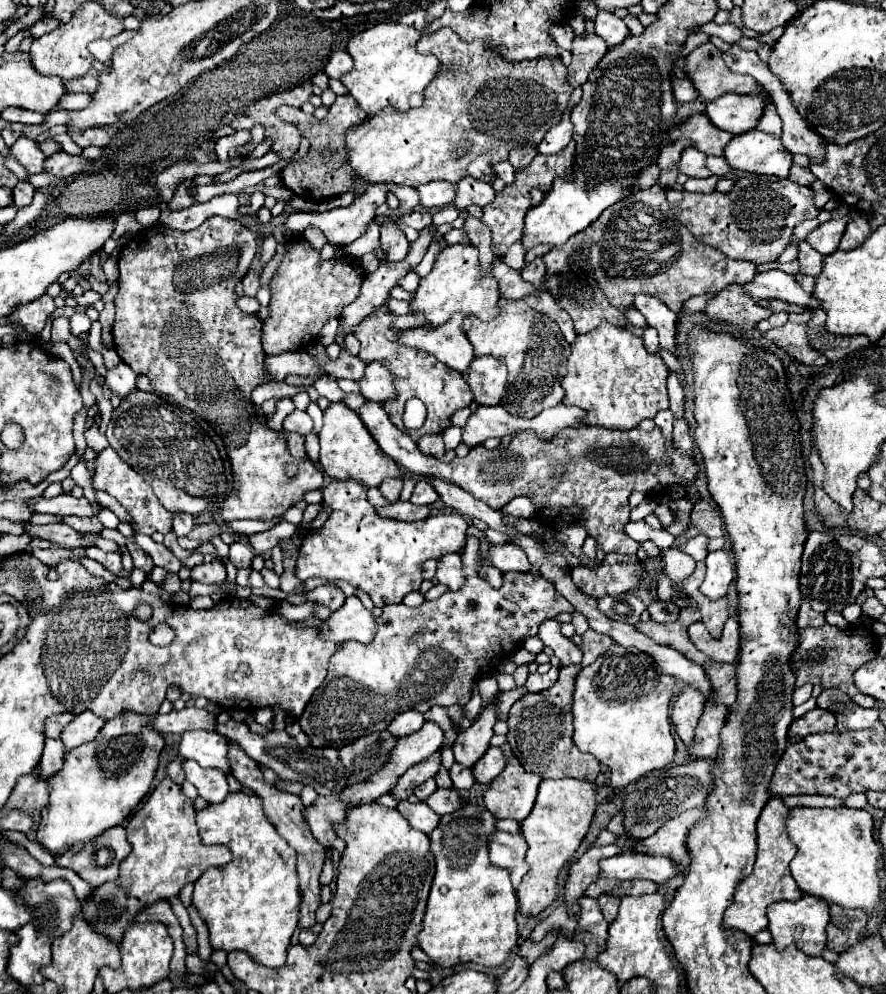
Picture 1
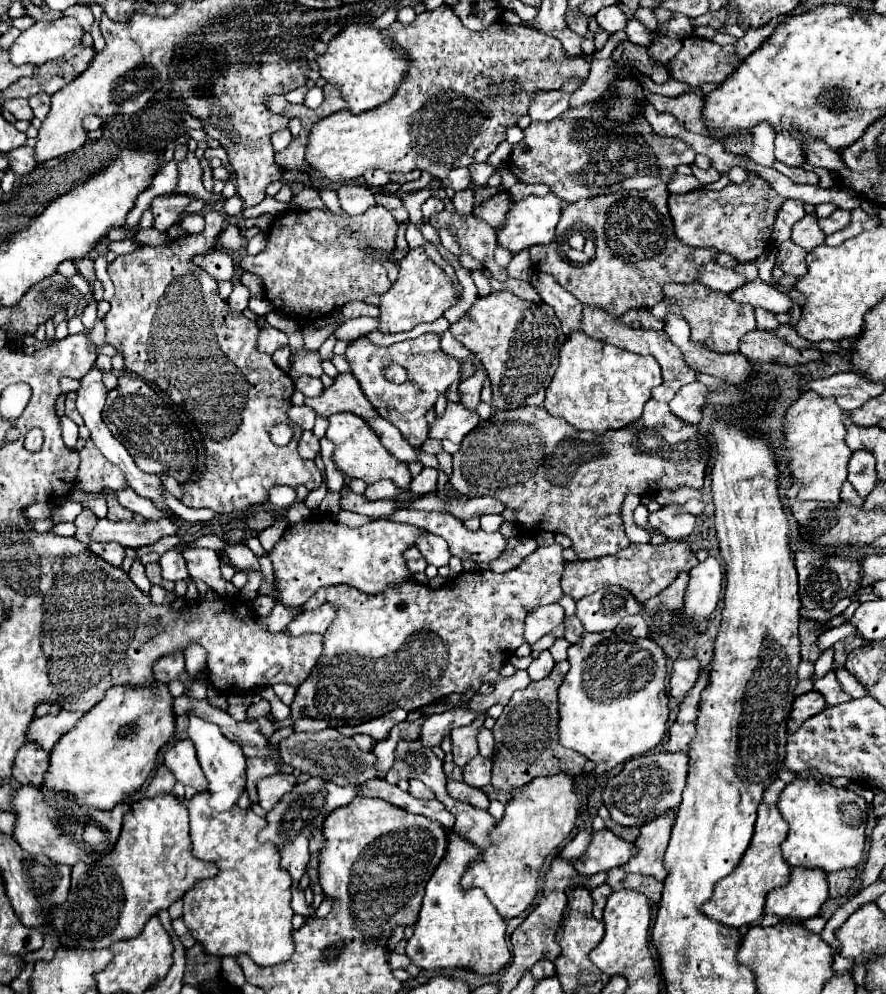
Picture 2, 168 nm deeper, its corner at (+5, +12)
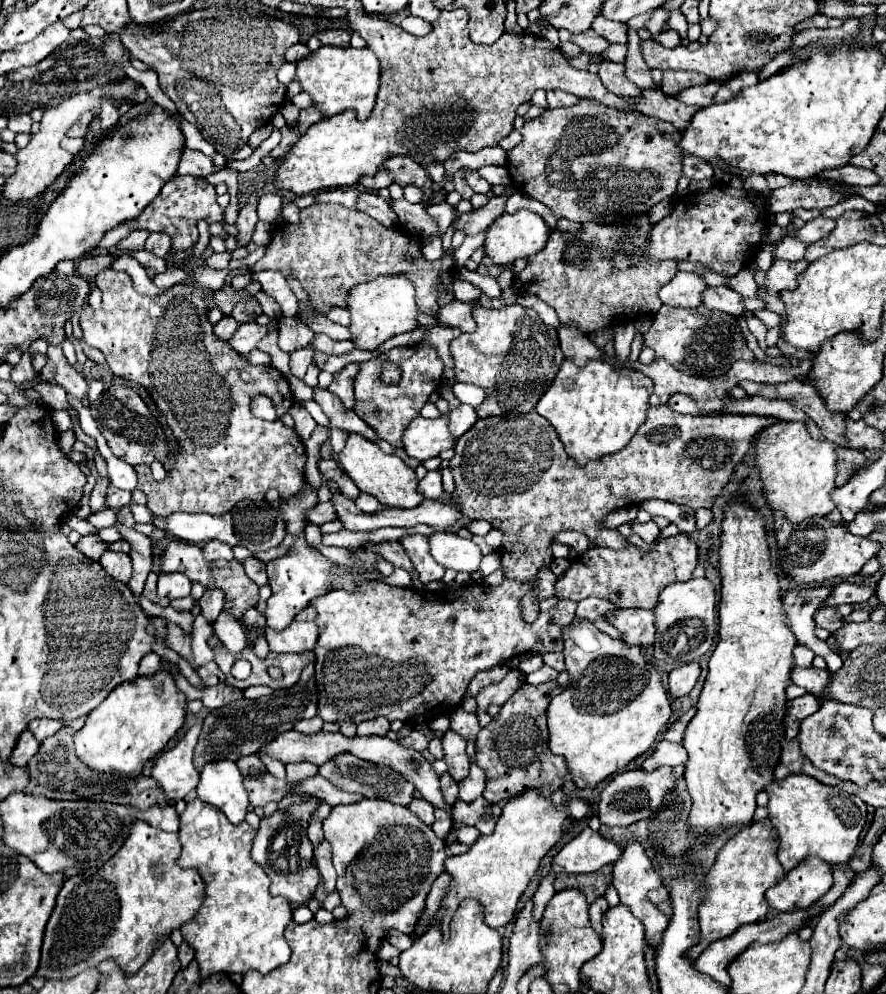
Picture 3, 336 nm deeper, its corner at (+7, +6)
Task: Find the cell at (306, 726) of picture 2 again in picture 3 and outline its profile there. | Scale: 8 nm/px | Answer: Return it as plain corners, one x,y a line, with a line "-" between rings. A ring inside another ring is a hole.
377,717
377,719
371,719
371,721
365,721
365,723
359,723
357,725
357,735
381,735
385,737
387,731
389,731
389,721
383,719
383,717

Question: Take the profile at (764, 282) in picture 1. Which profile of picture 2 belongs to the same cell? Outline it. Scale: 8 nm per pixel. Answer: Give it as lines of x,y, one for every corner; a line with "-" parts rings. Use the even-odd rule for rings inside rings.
715,261
703,265
703,269
699,269
699,277
697,283
705,285
707,289
713,291
721,291
721,293
731,293
733,289
741,287
743,283
747,283
747,279
739,273
735,273
729,267
721,267

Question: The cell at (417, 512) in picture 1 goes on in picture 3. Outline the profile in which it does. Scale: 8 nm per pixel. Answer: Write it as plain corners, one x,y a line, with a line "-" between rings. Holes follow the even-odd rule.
331,501
327,503
317,503
309,513
307,513
307,521
315,523
315,525
323,525
327,521
335,521
337,517
337,511
335,511
335,505

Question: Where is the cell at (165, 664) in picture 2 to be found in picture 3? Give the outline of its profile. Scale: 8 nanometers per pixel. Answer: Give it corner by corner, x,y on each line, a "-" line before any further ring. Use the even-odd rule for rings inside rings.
149,653
149,655
145,655
143,661
141,661
139,675
143,675
143,677
151,677
151,675
155,675
159,669
161,669
161,657
155,655
155,653

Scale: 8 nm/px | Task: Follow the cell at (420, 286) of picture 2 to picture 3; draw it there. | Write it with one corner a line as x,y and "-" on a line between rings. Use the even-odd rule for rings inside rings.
405,273
401,275
381,275
373,281
359,283
357,289
349,293
349,311
351,311
351,333
357,349
377,349
385,339
395,337
405,331
413,331
421,315
415,301
415,285

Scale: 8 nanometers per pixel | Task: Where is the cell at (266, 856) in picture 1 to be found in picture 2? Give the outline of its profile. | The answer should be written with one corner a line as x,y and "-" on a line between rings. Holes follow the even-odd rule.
197,793
187,803
189,821
191,821
191,841
193,855
203,861
211,861
219,867
219,873
211,879
203,879
183,897
183,921
195,941
199,941
207,955
217,957
239,957
249,955
257,965
269,967
283,963
293,953
293,927
291,927
291,877
287,871
279,867
279,853
271,843
261,845
257,841
257,833
267,825
267,821
253,811
245,811
233,807
229,813
217,813
209,807
209,795

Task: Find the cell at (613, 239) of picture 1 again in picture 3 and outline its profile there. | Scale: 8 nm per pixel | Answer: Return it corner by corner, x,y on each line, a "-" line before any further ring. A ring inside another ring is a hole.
643,211
639,215
633,215
631,219
623,221
623,223
615,223
615,235
613,235
613,225
599,225
599,223
581,223
581,231
577,233
569,233
569,231
555,231
545,249
531,255
527,267
519,273
519,277
515,277
513,285
519,291
525,293
535,293
537,297
541,297
547,305
551,305
557,315
559,321
575,321
579,325
579,329
589,335
597,329
603,327
613,327
613,325
621,325
621,323
633,323
635,317
651,317
653,313
659,311
661,307
661,299
659,299
659,289
669,283
669,279
673,279
673,275
679,271
677,269
677,261
657,261
647,257
645,253
633,263
633,267
627,267
625,271
615,269
615,255
623,253
629,255
633,251
647,251
649,247
649,233
655,227
655,223
649,221
649,211

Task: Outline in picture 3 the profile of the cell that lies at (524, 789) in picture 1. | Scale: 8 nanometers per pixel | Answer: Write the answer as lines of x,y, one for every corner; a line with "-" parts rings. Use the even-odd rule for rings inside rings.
457,707
449,719
451,719
451,729
455,733
459,733
465,741
475,741
477,739
481,727
479,727
479,721
477,721
475,713
467,713
465,709

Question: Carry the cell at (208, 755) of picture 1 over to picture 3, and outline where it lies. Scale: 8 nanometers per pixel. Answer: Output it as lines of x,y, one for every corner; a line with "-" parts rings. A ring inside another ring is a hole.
231,759
207,761
203,765
201,781
197,785
197,797
223,811
231,823
241,823
249,807
247,791
243,787
243,775

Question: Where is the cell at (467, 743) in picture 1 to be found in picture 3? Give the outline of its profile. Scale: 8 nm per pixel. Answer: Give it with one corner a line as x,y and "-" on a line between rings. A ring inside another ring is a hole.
451,729
443,735
445,763
449,765
449,773
455,781
465,779
465,775
469,773
469,755
465,753
465,745
465,739
461,739
461,735

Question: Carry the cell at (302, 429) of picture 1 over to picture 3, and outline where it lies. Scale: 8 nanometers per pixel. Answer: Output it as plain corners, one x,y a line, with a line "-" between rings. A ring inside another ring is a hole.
291,407
289,413
291,413
293,419
295,419
295,431
297,431
297,435
299,435
303,441
307,441
307,439
311,437
313,429
317,427
317,423
315,423
313,417
311,417
305,409
301,409
301,407

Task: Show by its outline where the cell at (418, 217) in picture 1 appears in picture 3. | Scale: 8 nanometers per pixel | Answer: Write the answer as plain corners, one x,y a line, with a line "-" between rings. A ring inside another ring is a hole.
363,191
361,199
357,201
357,207
359,207
359,211
371,215
373,219
377,219
377,221
379,221
381,225
385,225
385,227
393,227
393,225
397,223
395,211
393,211
393,209
389,207
389,203
387,203
383,197
379,197
377,193

